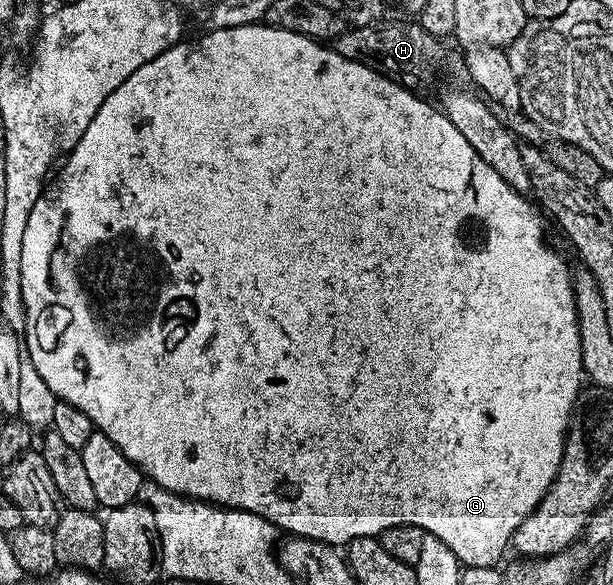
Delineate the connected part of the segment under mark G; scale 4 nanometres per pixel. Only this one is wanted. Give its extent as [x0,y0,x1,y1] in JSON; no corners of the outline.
[20,23,585,567]

